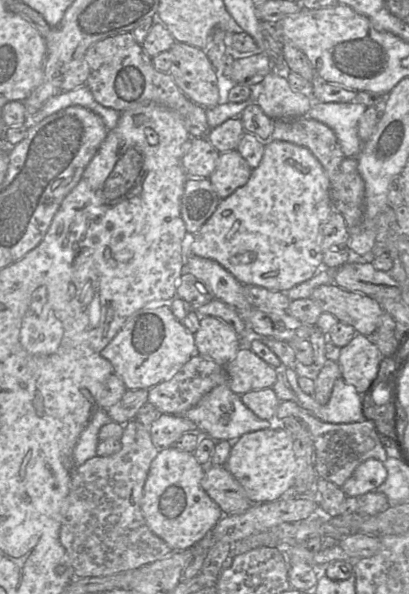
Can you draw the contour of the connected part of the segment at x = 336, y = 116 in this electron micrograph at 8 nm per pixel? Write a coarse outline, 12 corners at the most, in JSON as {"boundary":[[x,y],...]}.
{"boundary":[[314,101],[307,117],[333,130],[346,158],[362,149],[356,101]]}

